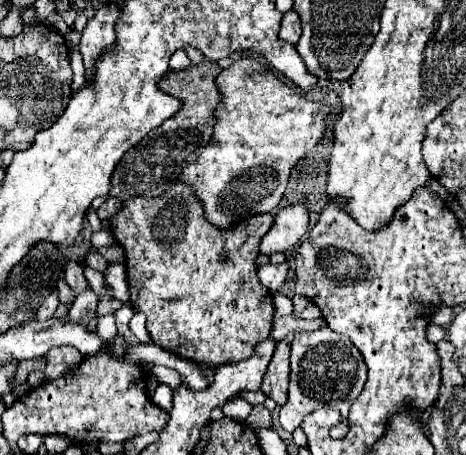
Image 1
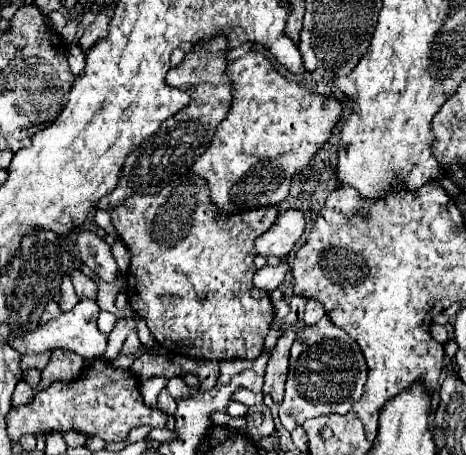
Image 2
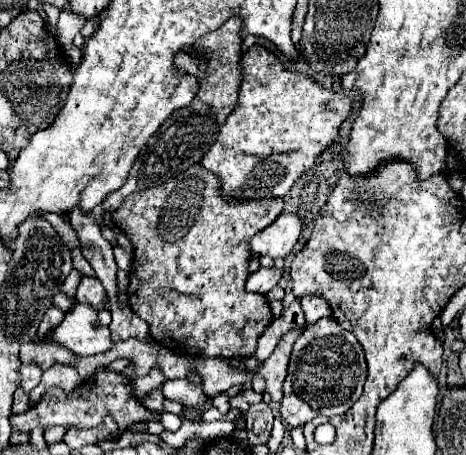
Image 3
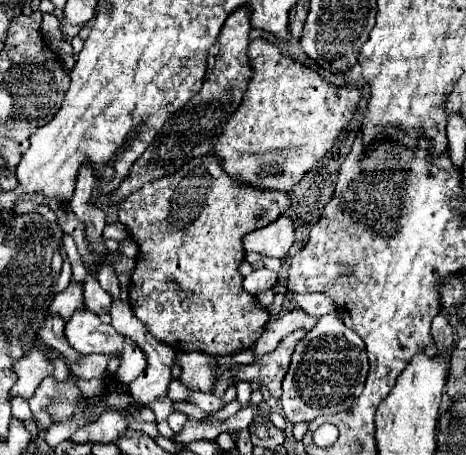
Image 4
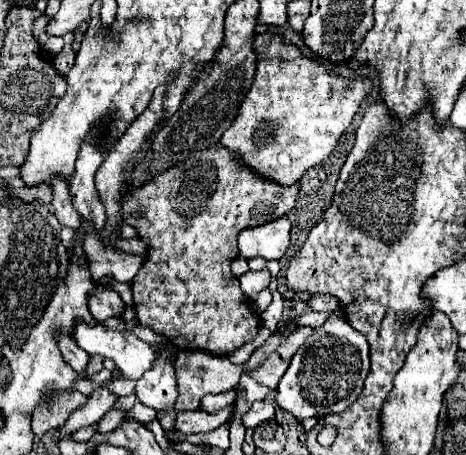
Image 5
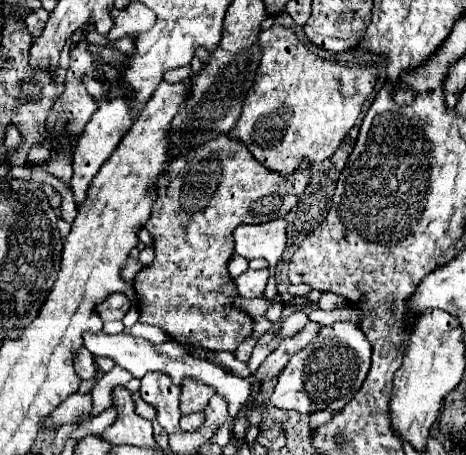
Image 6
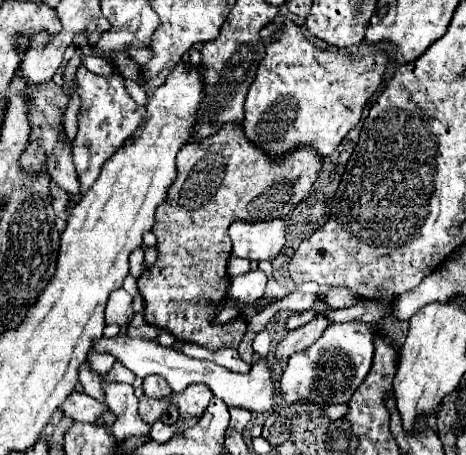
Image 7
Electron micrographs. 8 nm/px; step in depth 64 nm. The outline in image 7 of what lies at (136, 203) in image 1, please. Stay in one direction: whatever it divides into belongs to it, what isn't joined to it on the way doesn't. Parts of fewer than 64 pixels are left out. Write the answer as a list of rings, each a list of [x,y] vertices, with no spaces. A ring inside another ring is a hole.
[[[236,122],[224,124],[216,134],[200,142],[186,144],[176,156],[178,178],[168,192],[168,204],[162,204],[156,212],[156,230],[152,232],[158,238],[158,260],[138,278],[138,290],[146,306],[146,322],[172,332],[172,336],[180,342],[194,342],[208,350],[218,350],[222,346],[238,348],[246,332],[246,322],[238,318],[234,318],[226,326],[214,326],[210,322],[210,318],[222,308],[222,302],[226,300],[226,264],[232,252],[228,226],[232,220],[260,222],[268,218],[292,218],[294,212],[298,212],[300,202],[306,202],[312,196],[312,186],[322,172],[322,164],[324,156],[320,156],[310,146],[298,146],[284,154],[268,154],[256,144],[250,144],[242,130],[242,124]]]

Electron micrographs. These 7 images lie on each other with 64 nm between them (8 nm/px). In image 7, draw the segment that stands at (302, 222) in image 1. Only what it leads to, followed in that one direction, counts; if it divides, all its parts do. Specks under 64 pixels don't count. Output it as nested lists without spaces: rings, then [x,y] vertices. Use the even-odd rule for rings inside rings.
[[[236,220],[230,224],[230,238],[232,238],[232,254],[246,260],[274,260],[284,246],[284,222],[282,220],[268,220],[268,222],[242,222]]]

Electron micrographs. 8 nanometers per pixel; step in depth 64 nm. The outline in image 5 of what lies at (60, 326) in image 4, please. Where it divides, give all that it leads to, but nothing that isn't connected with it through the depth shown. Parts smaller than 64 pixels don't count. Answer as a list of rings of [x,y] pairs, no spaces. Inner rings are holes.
[[[60,336],[60,350],[64,352],[64,360],[68,360],[68,364],[78,374],[86,374],[86,366],[90,362],[88,352],[84,352],[80,346],[76,346],[76,342],[70,336]]]

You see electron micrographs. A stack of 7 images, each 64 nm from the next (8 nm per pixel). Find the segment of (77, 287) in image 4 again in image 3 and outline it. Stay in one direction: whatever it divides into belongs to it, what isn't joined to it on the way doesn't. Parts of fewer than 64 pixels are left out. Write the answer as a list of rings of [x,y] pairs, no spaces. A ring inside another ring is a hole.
[[[60,292],[60,294],[56,294],[56,296],[54,296],[54,306],[56,306],[56,308],[60,308],[62,312],[70,312],[74,304],[76,304],[76,300],[74,300],[72,296],[64,294],[64,292]]]

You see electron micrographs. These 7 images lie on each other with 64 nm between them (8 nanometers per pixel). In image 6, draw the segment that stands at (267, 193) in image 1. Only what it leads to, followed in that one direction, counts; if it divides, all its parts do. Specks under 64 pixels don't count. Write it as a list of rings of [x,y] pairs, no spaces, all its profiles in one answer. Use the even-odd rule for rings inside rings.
[[[280,24],[262,30],[258,42],[262,46],[262,60],[256,72],[254,86],[248,90],[248,96],[244,100],[242,116],[236,122],[236,126],[230,130],[232,138],[242,140],[248,146],[248,150],[254,156],[258,156],[262,164],[266,164],[268,168],[280,174],[288,174],[296,170],[300,158],[306,158],[310,164],[330,158],[340,146],[342,138],[356,124],[362,104],[374,92],[378,80],[378,66],[364,68],[364,66],[344,64],[338,60],[324,60],[316,56],[302,40],[298,40],[298,36],[290,28],[282,28]]]

